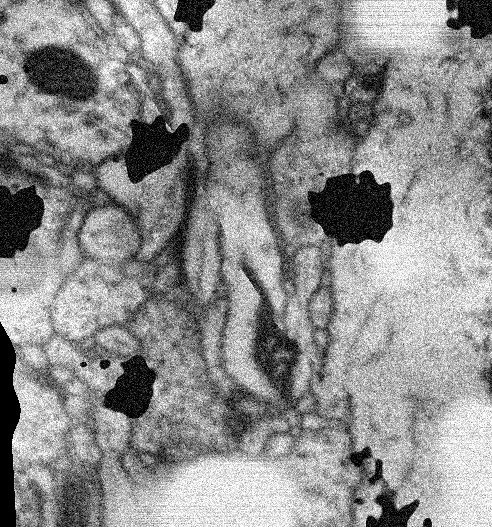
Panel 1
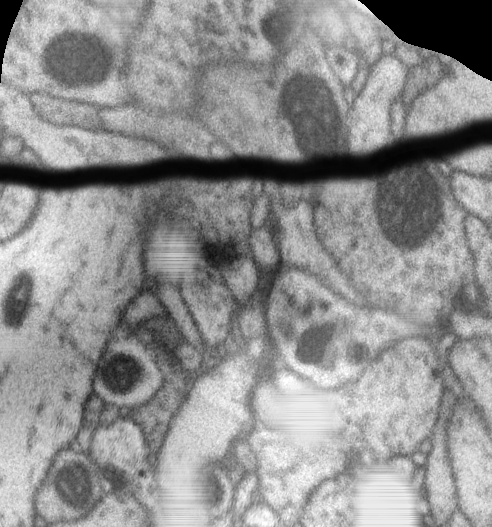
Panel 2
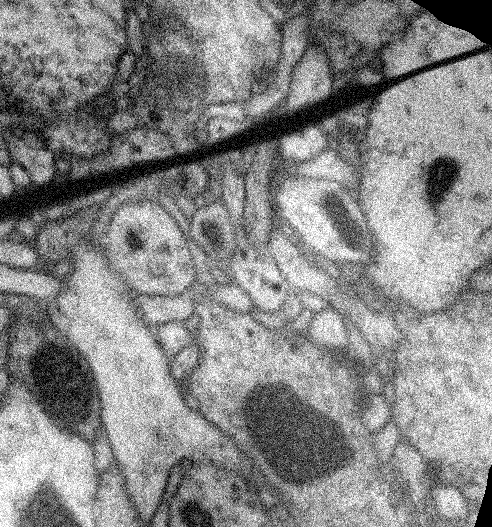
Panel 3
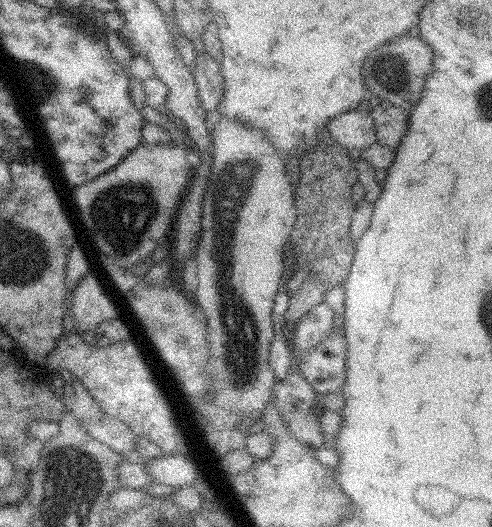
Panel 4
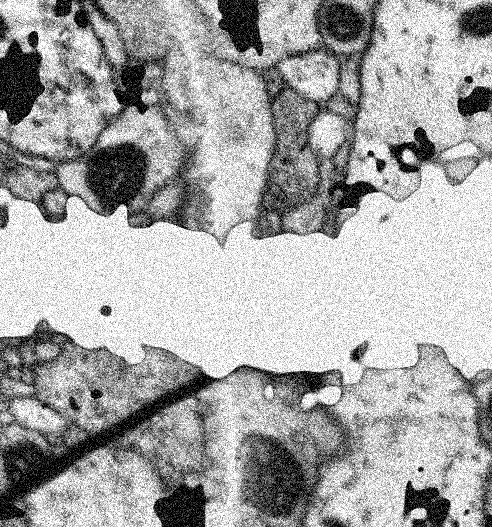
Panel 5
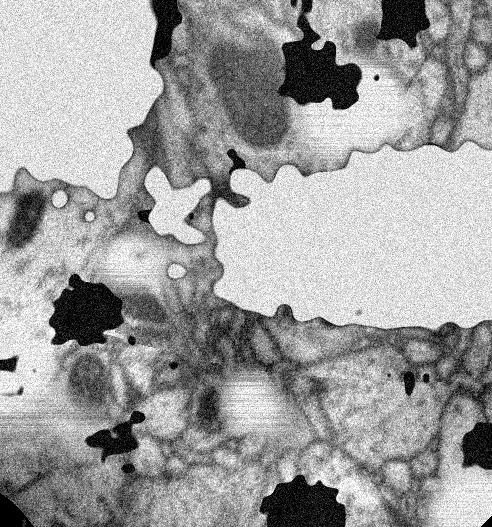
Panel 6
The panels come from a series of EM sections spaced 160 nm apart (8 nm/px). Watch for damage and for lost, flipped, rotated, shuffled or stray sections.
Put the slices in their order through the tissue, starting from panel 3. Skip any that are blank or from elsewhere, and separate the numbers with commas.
3, 6, 2, 5, 4, 1

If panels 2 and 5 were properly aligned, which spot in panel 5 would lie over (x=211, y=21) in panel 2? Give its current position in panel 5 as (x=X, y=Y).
(x=396, y=507)

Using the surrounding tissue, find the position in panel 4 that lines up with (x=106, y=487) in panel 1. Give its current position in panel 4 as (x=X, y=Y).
(x=107, y=476)

